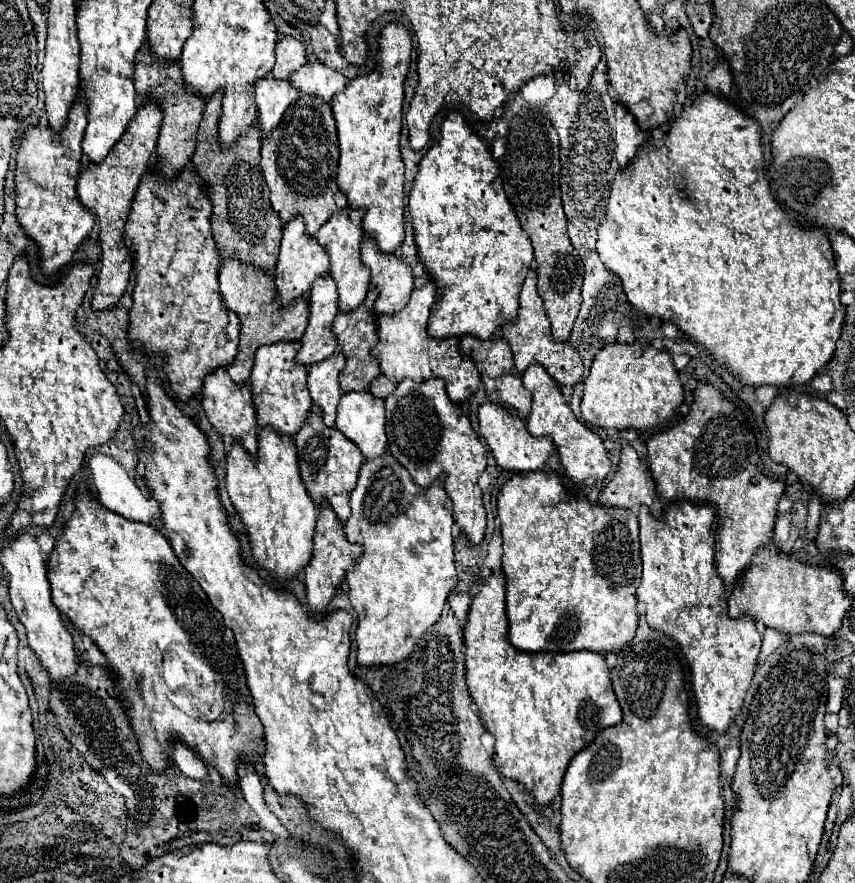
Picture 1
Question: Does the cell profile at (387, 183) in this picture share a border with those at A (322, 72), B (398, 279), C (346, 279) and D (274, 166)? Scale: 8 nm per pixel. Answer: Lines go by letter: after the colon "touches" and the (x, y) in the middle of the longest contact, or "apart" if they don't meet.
A: touches (339, 92)
B: touches (378, 246)
C: touches (362, 218)
D: touches (338, 155)

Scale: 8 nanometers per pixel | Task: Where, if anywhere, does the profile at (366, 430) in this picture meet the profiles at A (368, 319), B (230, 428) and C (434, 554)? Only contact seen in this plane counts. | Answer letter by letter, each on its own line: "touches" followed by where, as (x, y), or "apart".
A: touches (355, 389)
B: apart
C: touches (375, 457)

